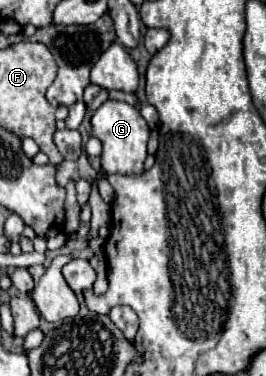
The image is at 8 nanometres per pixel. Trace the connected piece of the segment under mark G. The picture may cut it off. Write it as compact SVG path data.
M107 100L99 106L99 110L91 118L93 136L103 142L101 152L101 166L107 174L137 174L143 172L143 162L147 158L147 140L149 140L149 126L139 114L139 110L127 102Z

